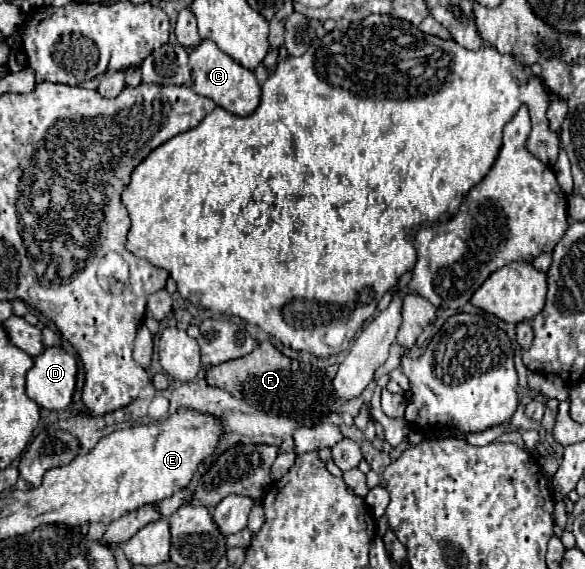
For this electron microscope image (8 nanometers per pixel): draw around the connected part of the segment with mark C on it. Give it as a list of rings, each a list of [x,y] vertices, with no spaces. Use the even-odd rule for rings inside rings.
[[[202,40],[192,52],[190,52],[190,88],[198,96],[206,96],[216,102],[216,106],[228,110],[236,116],[248,116],[252,114],[260,104],[260,86],[252,70],[242,68],[236,60],[226,56],[212,40]]]

